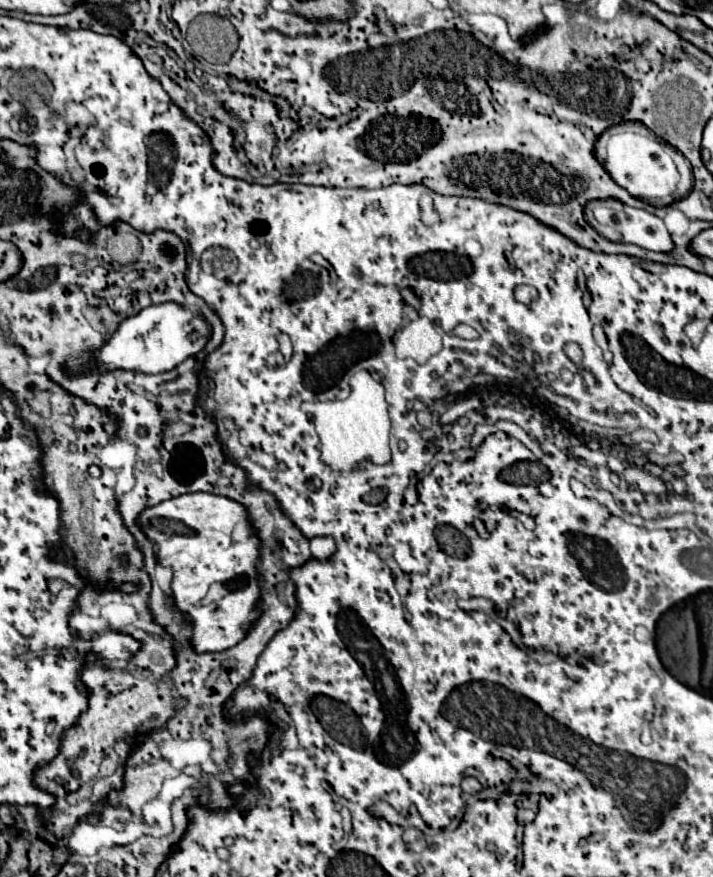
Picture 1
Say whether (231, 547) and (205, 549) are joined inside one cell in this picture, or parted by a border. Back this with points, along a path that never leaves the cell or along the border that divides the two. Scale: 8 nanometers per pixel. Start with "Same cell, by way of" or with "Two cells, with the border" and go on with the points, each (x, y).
Same cell, by way of (228, 552)

